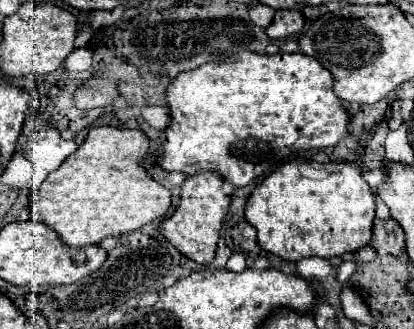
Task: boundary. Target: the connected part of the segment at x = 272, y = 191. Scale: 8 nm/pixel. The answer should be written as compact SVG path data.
M300 157L290 158L250 195L246 203L246 219L258 231L258 243L264 251L284 261L300 261L306 257L340 257L352 253L372 241L372 223L376 217L376 195L362 179L362 169L352 163L317 163Z

